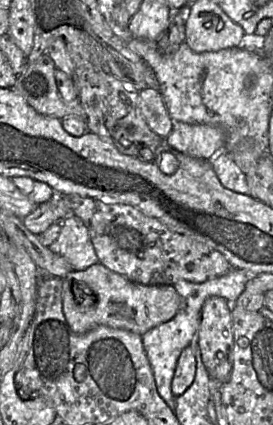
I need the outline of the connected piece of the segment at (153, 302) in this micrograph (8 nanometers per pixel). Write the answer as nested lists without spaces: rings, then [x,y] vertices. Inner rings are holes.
[[[100,263],[84,270],[72,270],[62,280],[63,314],[76,334],[84,334],[104,325],[143,336],[154,327],[171,320],[185,307],[185,301],[173,285],[146,286],[134,283]],[[72,282],[77,282],[75,294],[71,290]]]

